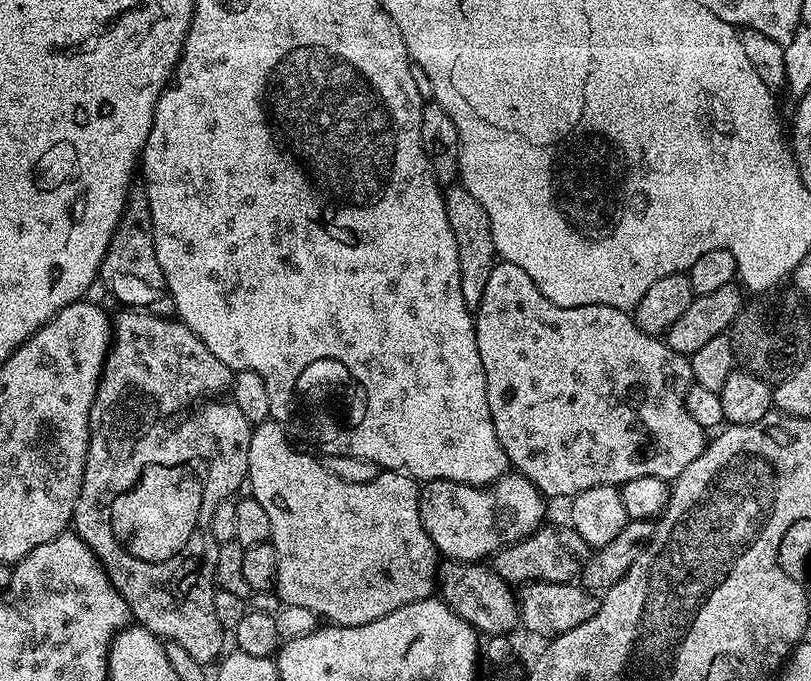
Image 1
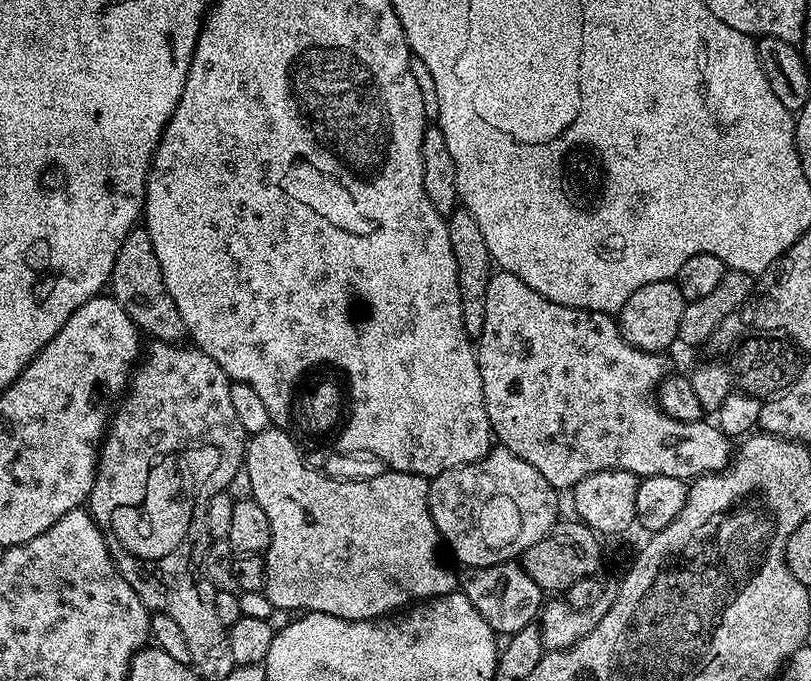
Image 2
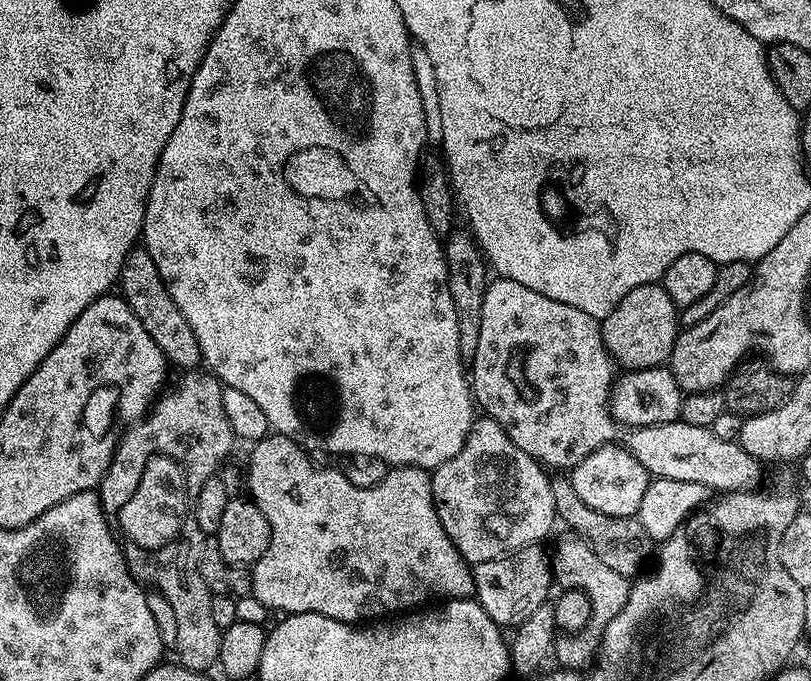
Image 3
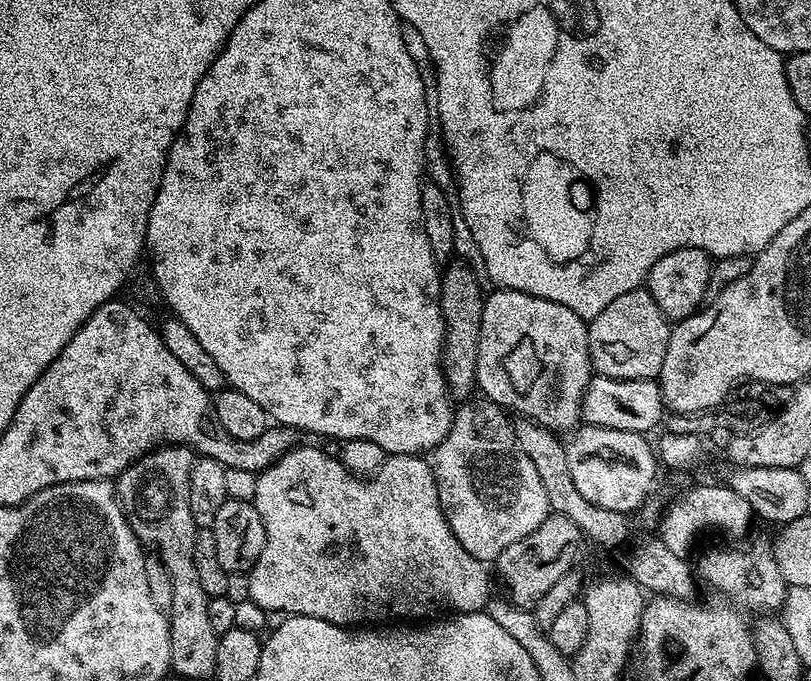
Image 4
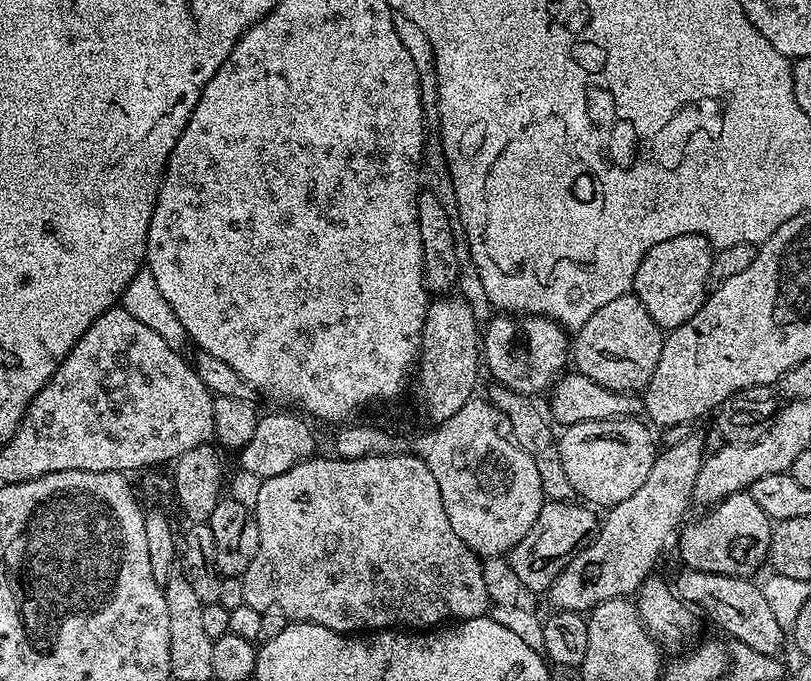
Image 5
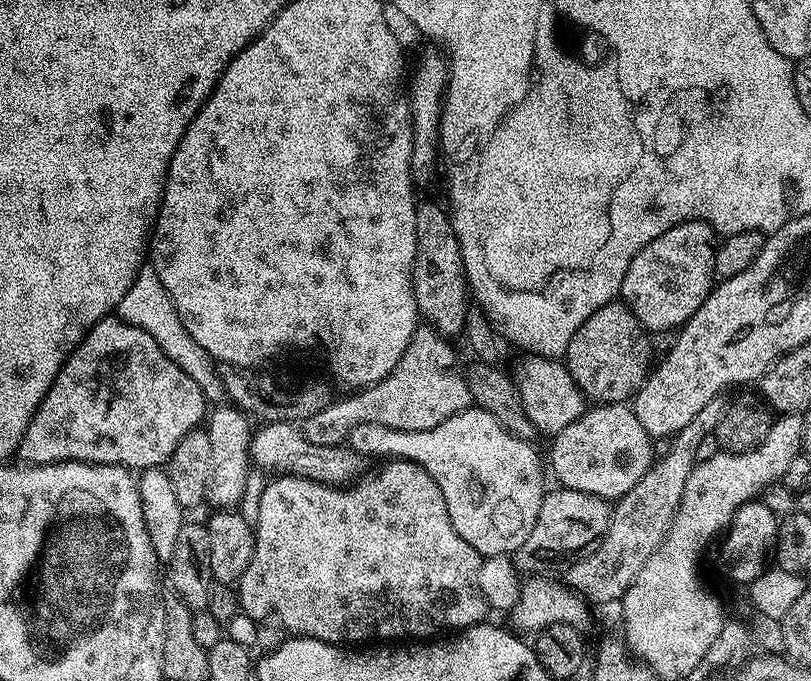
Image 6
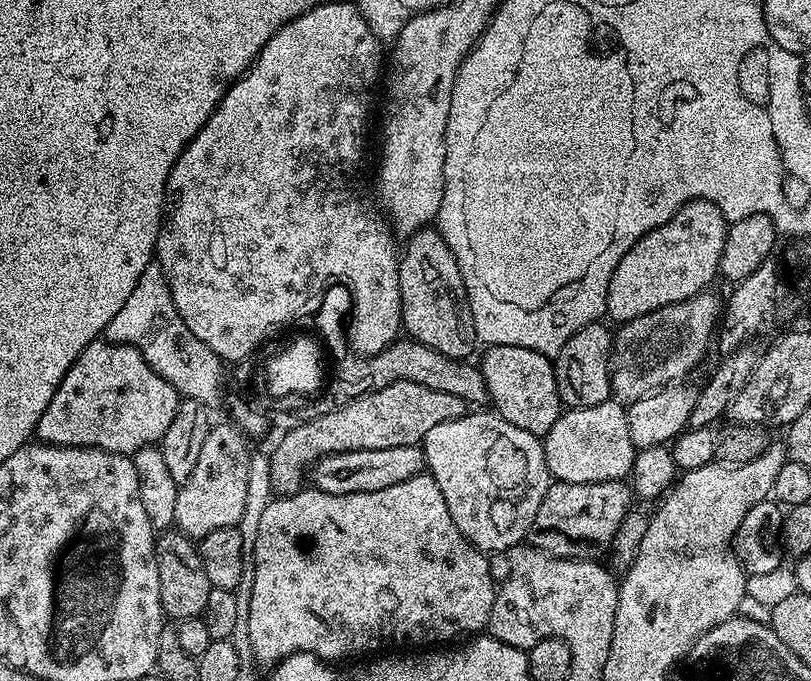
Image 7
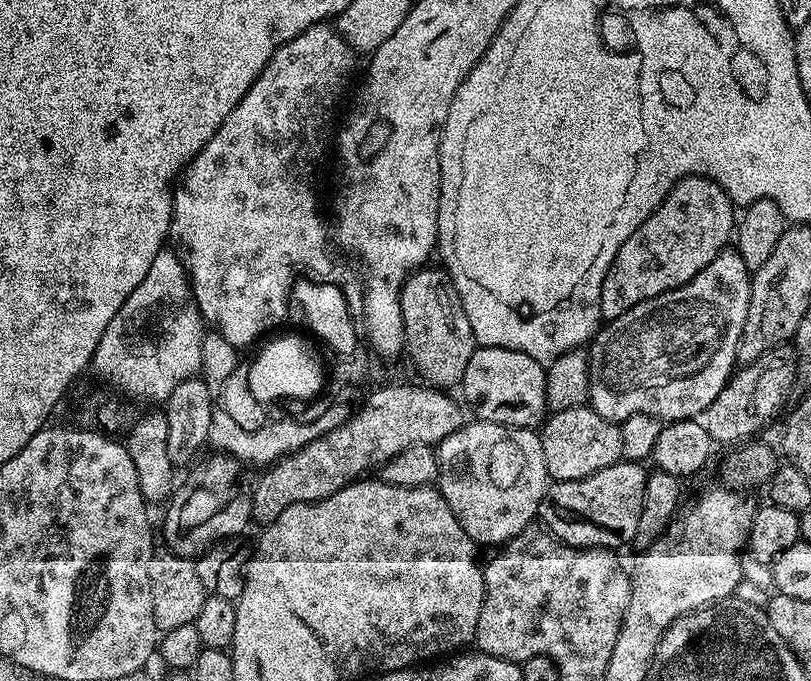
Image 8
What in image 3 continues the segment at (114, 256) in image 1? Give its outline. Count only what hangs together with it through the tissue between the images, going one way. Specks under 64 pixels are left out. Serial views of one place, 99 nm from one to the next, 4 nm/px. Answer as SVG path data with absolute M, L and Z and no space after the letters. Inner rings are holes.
M137 246L124 259L118 292L130 306L130 310L134 310L146 334L154 338L154 346L162 350L169 365L176 367L177 364L180 370L196 370L201 367L204 355L198 346L198 338L194 338L194 330L190 330L186 318L182 318L178 306L174 306L174 298L170 298L170 290L166 290L162 274L158 274L158 266L154 266L154 258L150 258L147 248Z

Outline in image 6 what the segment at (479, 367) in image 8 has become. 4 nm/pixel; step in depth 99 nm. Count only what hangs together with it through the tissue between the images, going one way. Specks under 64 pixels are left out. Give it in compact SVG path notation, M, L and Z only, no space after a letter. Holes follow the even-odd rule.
M531 354L525 355L523 359L514 371L514 381L525 417L537 433L545 432L548 438L554 438L586 411L586 397L575 384L563 359Z

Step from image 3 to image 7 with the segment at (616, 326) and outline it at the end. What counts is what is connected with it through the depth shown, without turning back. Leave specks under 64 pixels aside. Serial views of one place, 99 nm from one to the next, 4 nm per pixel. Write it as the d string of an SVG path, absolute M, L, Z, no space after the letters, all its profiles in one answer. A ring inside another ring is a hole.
M602 322L576 331L553 359L555 381L561 403L568 408L600 405L611 397L611 357L614 338Z

